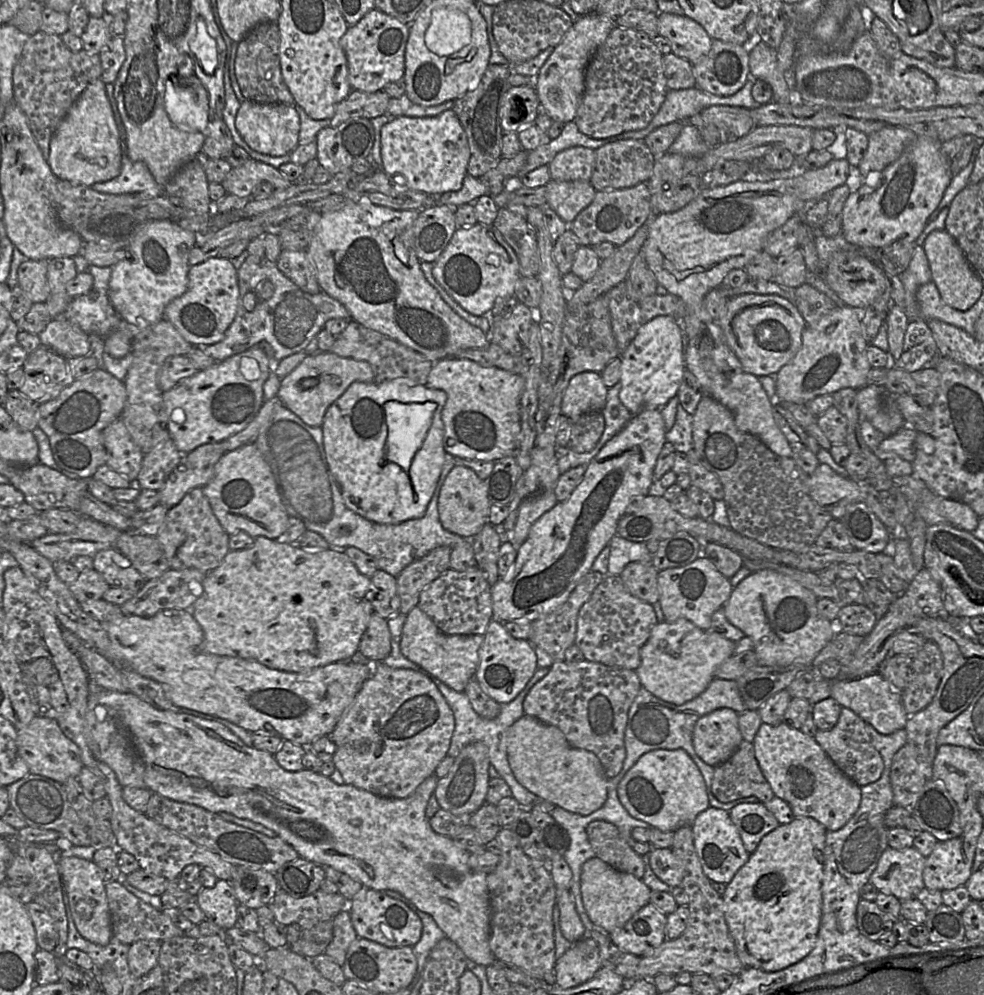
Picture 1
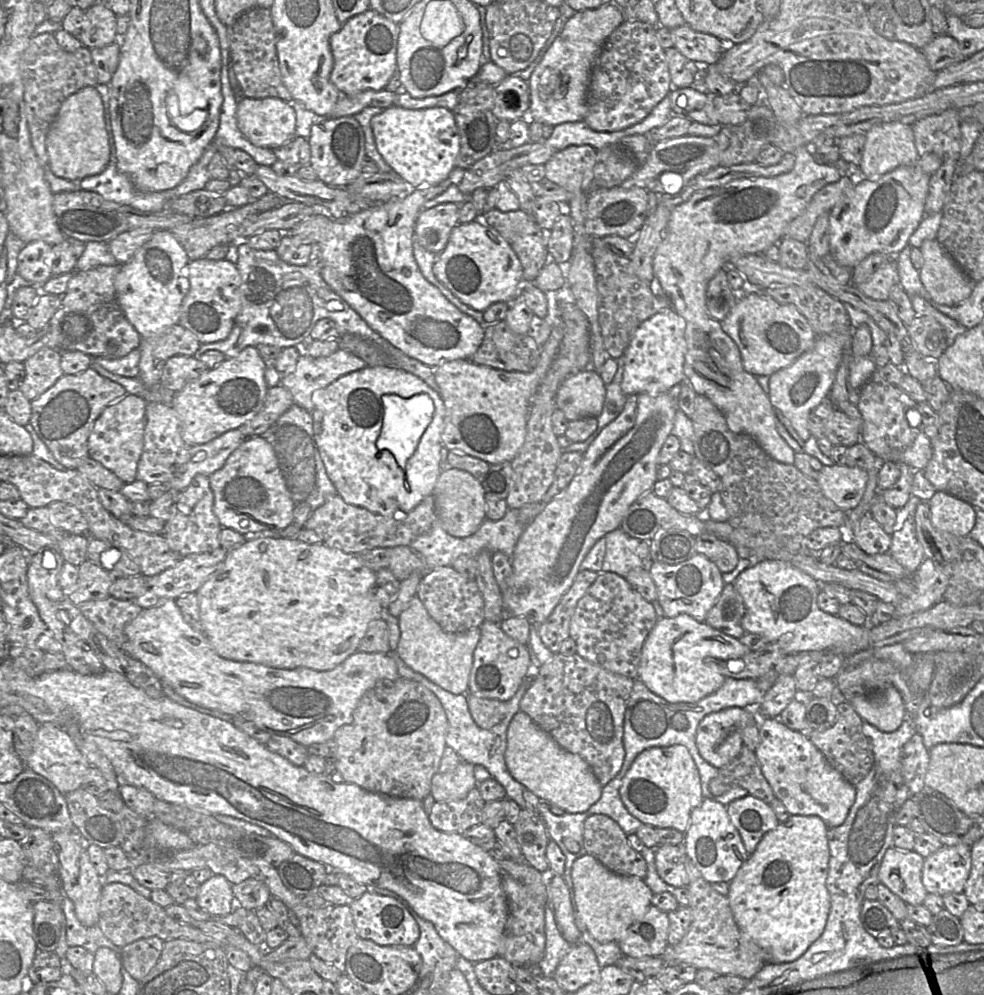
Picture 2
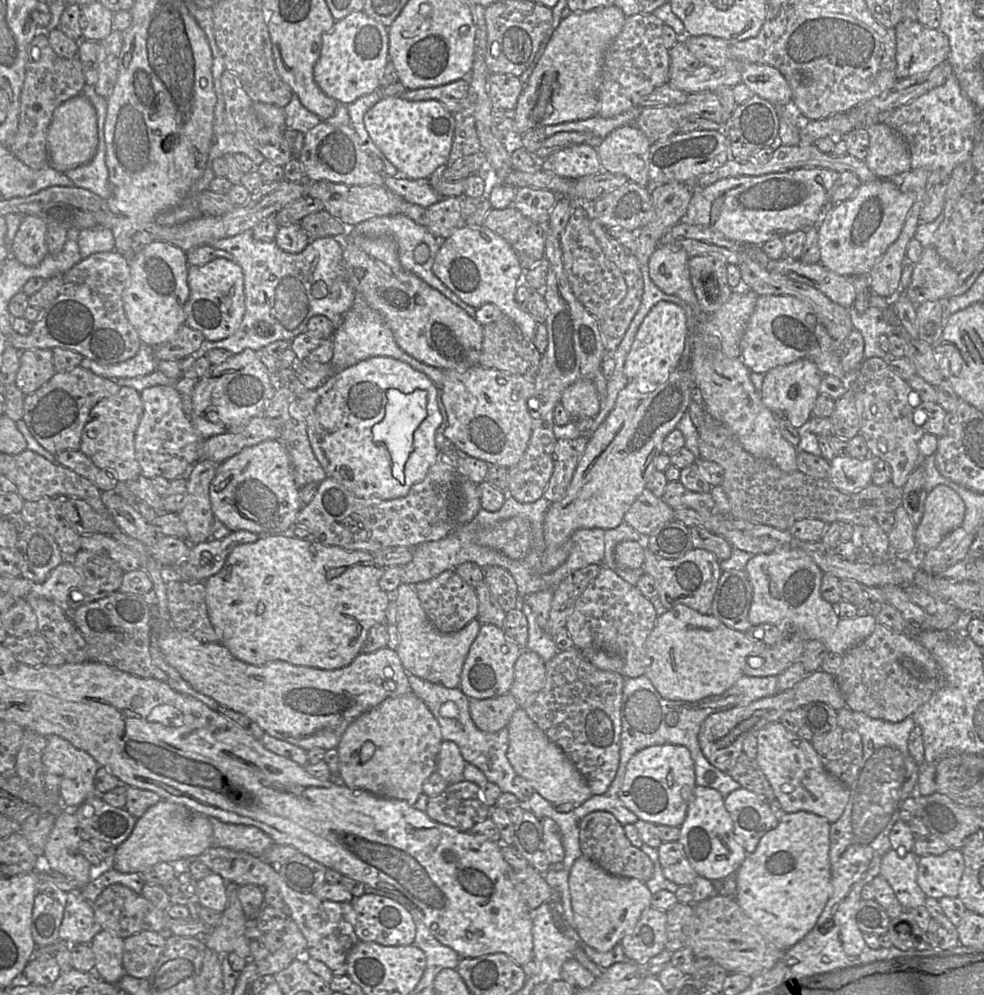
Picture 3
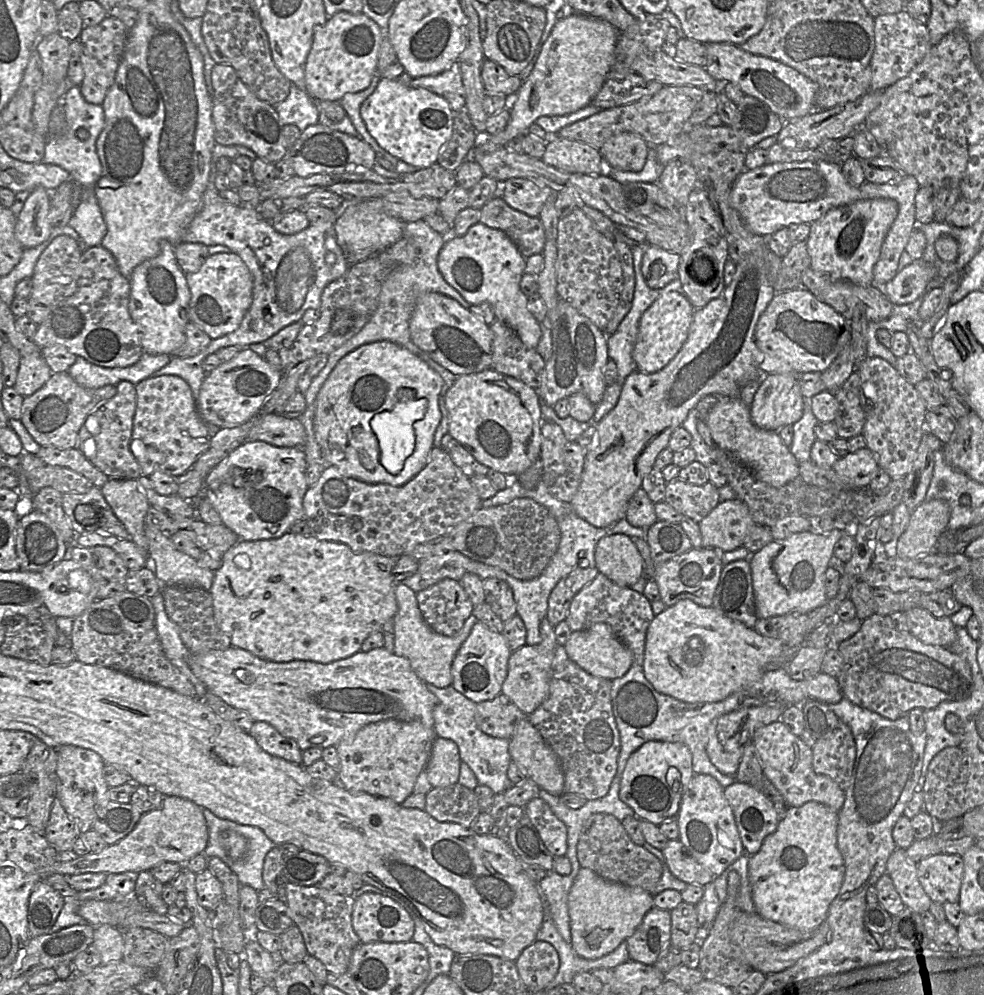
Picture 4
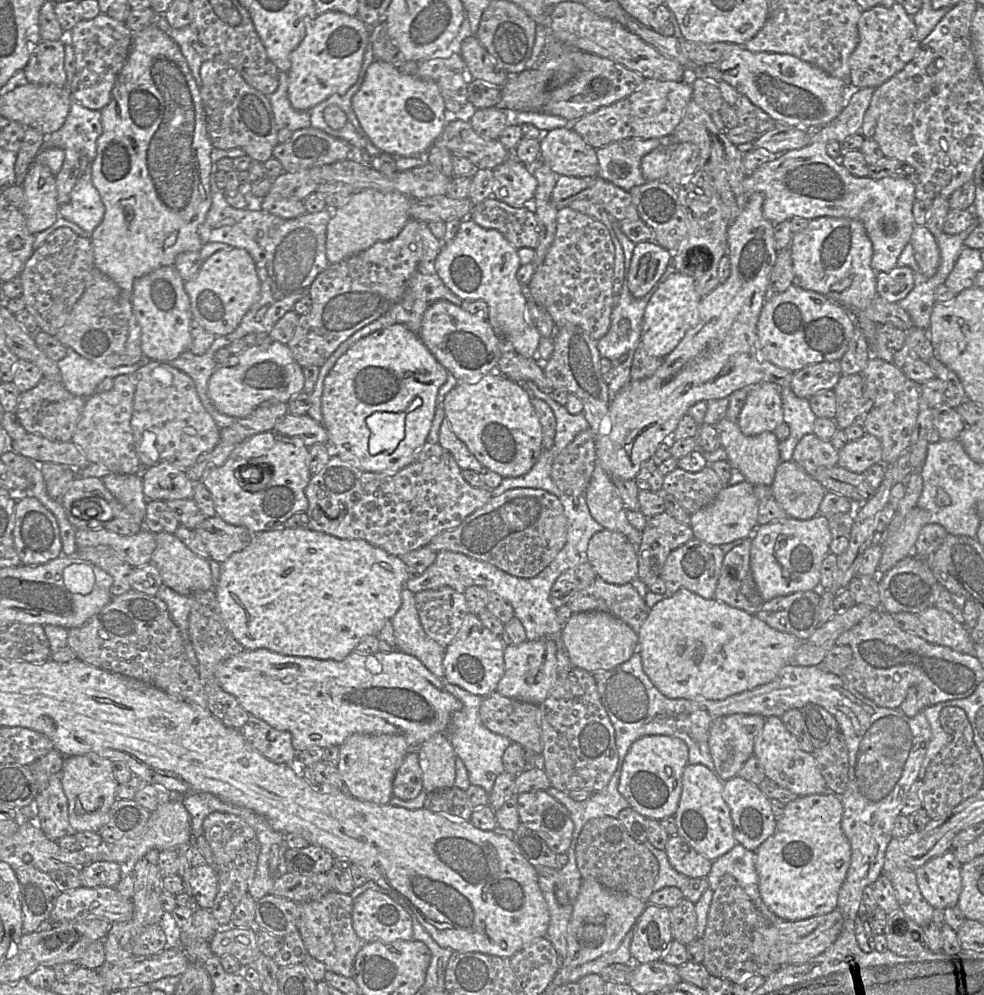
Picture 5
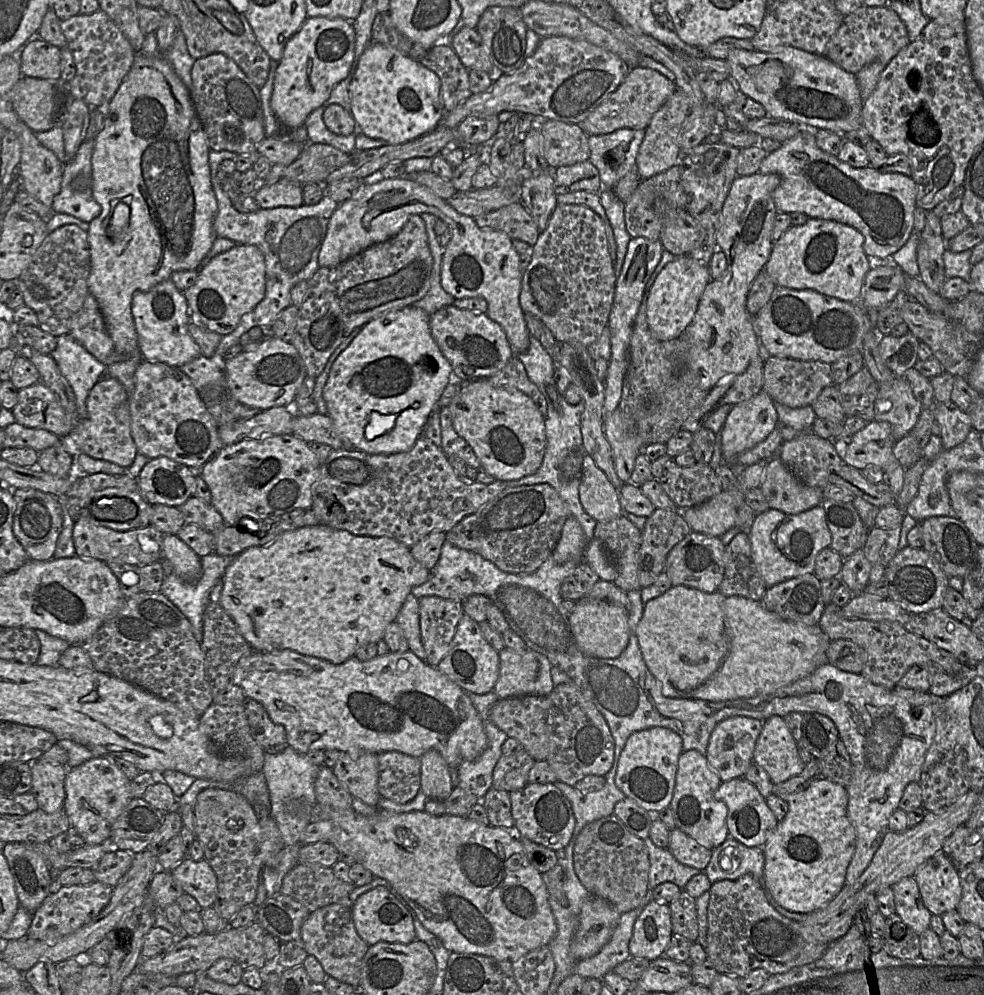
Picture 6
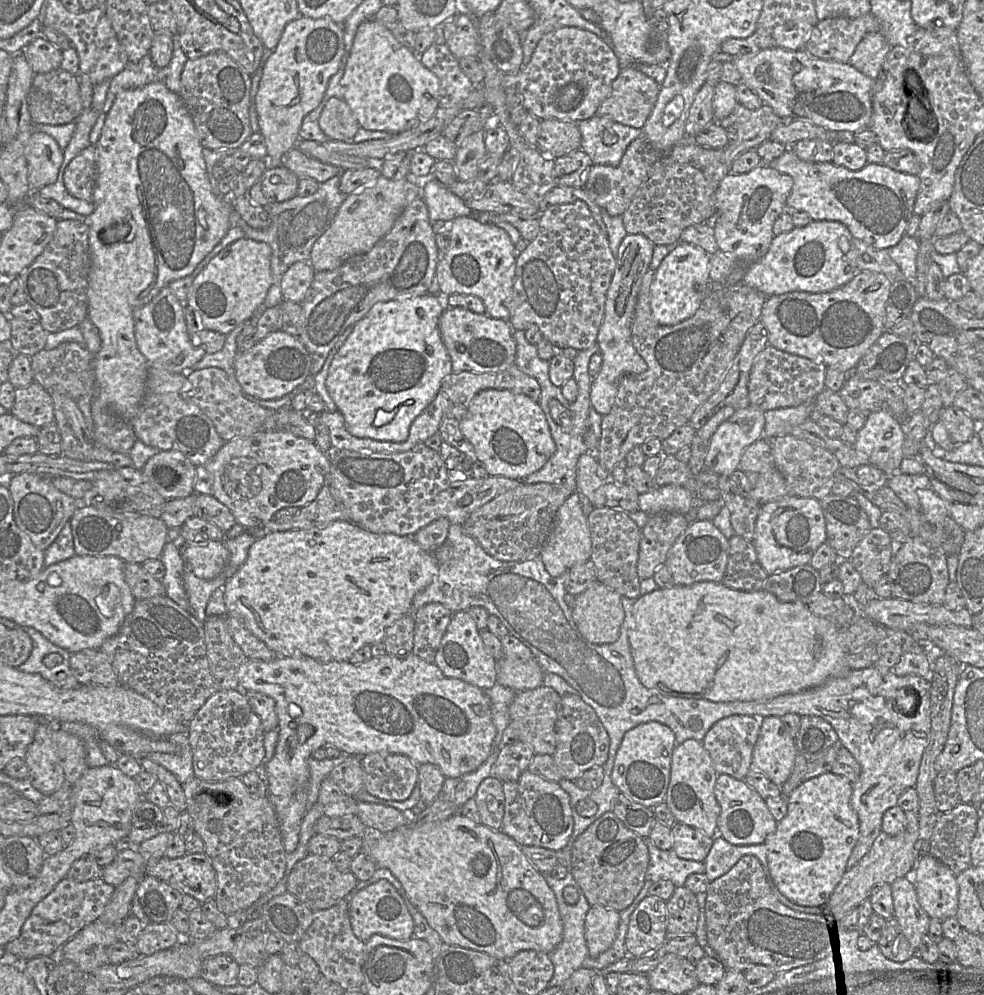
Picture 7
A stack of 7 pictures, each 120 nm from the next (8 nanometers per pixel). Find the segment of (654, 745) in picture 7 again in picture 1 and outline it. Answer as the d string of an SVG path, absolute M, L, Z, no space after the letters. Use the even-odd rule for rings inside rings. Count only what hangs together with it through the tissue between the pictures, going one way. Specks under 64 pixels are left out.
M657 749L643 754L620 781L618 798L632 817L663 832L691 827L697 815L710 807L704 778L683 749Z

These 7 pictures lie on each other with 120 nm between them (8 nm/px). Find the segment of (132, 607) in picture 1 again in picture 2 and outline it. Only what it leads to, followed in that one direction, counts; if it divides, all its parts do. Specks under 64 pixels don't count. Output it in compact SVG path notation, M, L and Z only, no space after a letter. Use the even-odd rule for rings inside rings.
M220 546L210 553L189 554L163 572L145 576L146 591L130 599L143 609L155 607L167 599L196 592L226 559L228 550Z

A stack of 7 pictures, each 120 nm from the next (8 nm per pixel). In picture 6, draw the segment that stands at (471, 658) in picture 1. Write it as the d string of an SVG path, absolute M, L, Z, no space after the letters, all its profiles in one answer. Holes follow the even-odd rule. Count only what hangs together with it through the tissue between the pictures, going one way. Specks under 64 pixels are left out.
M410 593L395 621L402 628L409 644L409 650L421 660L426 660L426 653L421 642L419 601Z

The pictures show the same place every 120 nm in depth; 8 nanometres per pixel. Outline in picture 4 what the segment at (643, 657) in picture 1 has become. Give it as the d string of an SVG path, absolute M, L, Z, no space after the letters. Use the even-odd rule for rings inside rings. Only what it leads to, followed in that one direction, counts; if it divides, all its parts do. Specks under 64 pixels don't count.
M682 599L666 607L651 621L646 633L643 671L645 678L661 694L687 703L720 702L760 680L767 665L781 654L783 648L781 640L763 636L713 606L703 607L690 599Z

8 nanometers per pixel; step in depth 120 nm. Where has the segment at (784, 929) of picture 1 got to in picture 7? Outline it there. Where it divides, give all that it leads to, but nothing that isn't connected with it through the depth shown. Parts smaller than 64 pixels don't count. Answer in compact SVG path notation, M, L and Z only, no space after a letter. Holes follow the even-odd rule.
M833 772L802 781L786 798L788 810L774 832L764 842L772 883L791 902L810 908L821 908L834 892L847 870L848 859L859 838L859 819L851 806L853 784Z

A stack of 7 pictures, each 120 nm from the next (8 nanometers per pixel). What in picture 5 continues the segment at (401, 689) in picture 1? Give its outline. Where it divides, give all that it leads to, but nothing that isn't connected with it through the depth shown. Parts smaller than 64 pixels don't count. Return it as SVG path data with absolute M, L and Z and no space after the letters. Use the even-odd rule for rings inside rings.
M353 734L339 748L337 769L352 797L378 805L390 804L393 779L405 756L414 747L402 734Z

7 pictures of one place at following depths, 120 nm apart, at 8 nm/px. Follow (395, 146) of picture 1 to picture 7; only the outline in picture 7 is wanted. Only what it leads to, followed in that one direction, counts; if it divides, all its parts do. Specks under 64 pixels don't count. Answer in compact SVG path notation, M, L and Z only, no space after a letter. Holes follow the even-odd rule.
M375 19L358 27L340 83L343 100L366 130L401 133L429 120L439 106L437 76Z

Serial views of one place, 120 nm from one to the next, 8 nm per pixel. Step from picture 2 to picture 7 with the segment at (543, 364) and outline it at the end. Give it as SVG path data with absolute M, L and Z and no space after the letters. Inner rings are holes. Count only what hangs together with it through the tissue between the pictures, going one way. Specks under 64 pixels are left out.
M487 389L479 392L467 407L459 428L472 444L478 461L483 463L489 476L523 480L540 470L556 451L539 403L509 390Z

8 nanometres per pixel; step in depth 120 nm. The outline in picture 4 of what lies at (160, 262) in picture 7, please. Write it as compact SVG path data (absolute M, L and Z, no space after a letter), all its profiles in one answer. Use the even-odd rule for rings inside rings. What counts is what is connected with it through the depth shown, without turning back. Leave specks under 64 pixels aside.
M148 1L138 12L139 17L136 24L129 29L126 45L114 82L102 103L105 124L96 141L96 151L102 171L101 178L93 188L107 227L107 232L101 242L101 246L114 256L118 270L127 278L130 278L136 266L159 254L162 241L167 241L174 246L182 242L182 237L187 227L202 207L203 196L211 168L212 150L216 144L215 127L212 119L213 101L206 87L204 60L201 53L193 43L185 27L174 18L169 5L158 5L152 1Z

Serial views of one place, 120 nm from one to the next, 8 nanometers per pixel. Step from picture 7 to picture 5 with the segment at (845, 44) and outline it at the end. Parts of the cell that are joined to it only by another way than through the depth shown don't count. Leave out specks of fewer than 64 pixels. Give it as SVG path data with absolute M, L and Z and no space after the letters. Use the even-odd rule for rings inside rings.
M895 3L890 8L874 6L862 12L858 22L859 42L850 56L850 89L871 87L876 89L892 76L900 72L916 55L920 41L917 38L917 27L913 19L903 8L903 4Z

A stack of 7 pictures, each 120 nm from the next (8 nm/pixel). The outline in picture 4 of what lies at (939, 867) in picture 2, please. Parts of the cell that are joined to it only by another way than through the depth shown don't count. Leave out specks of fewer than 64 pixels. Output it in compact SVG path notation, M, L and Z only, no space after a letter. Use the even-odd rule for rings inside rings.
M939 853L917 863L918 879L934 902L958 903L964 874L963 857Z

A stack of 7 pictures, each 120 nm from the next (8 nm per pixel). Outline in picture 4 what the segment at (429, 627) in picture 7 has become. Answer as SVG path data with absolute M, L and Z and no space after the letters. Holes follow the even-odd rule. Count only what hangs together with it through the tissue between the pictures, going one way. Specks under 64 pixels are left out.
M445 578L416 593L426 623L438 634L456 635L473 615L474 605L459 581Z

